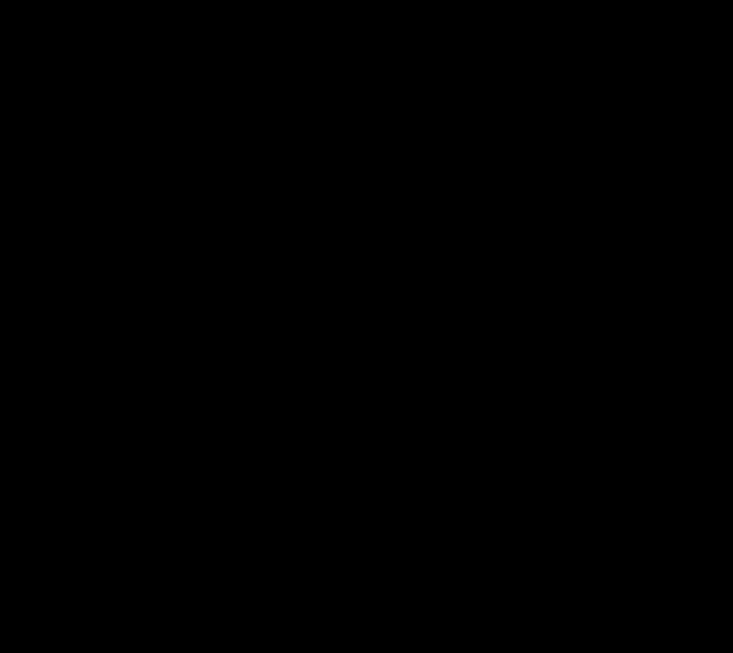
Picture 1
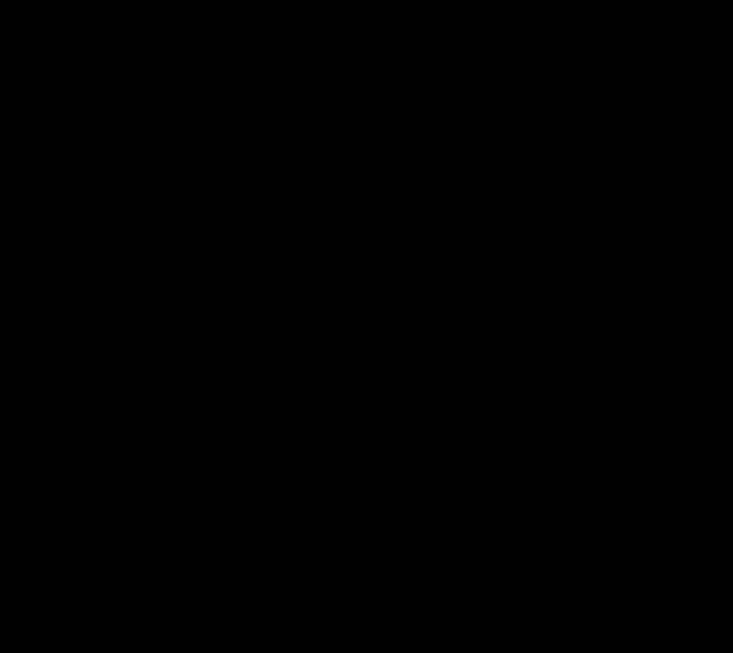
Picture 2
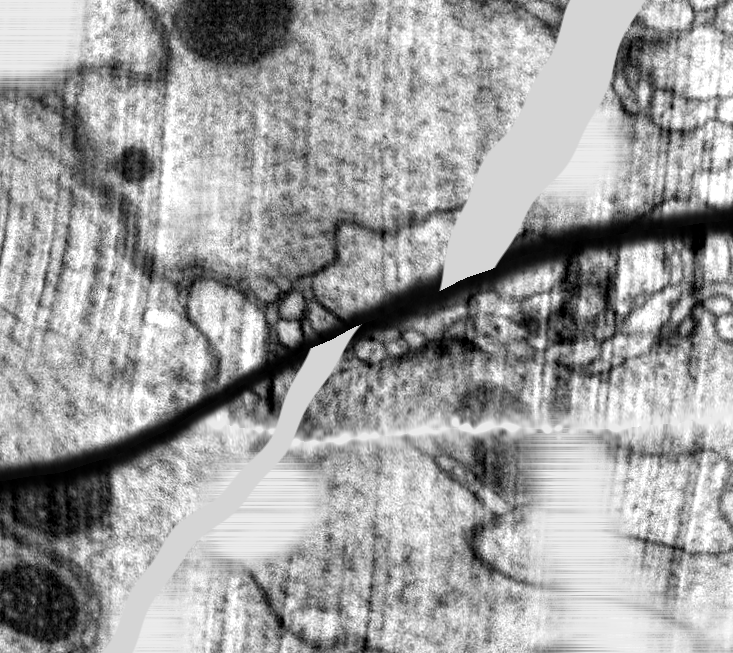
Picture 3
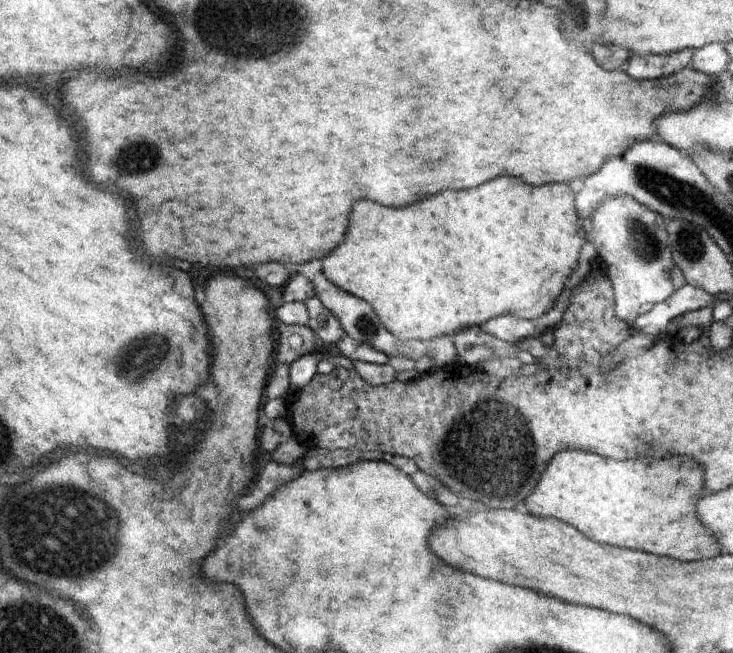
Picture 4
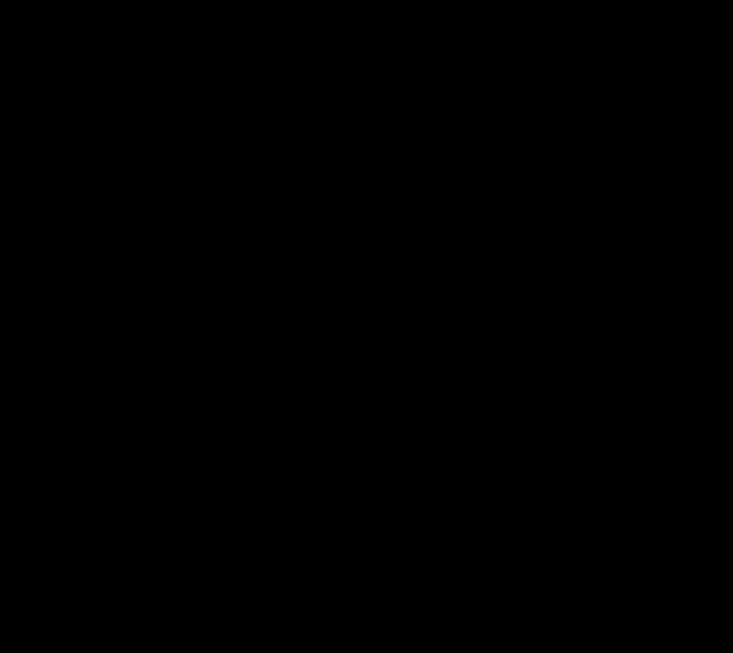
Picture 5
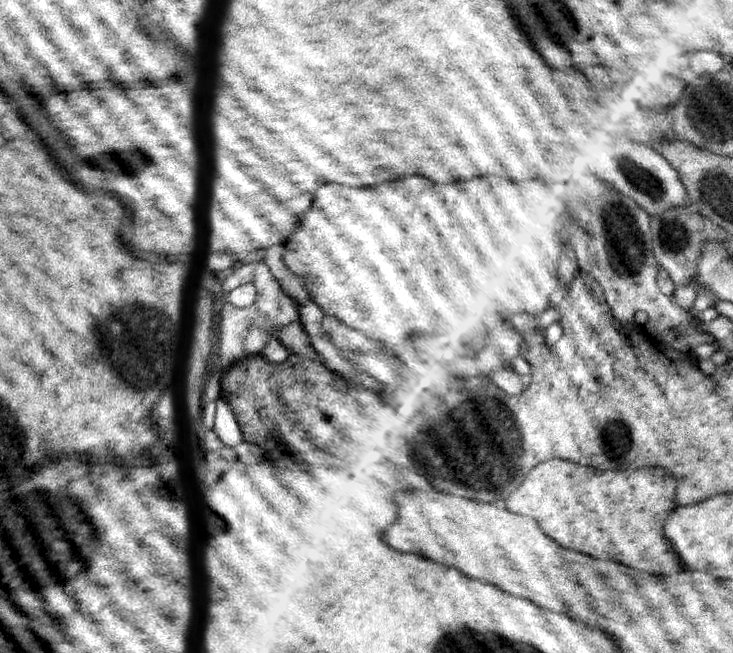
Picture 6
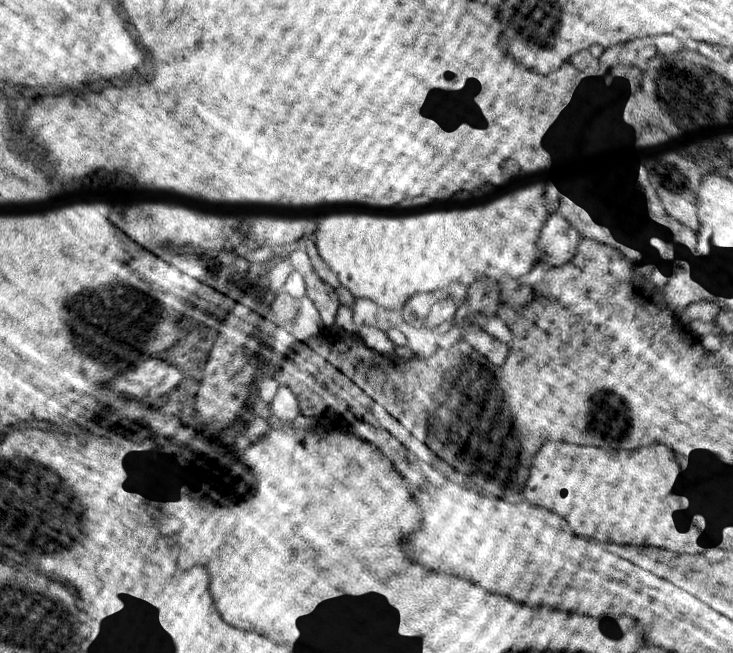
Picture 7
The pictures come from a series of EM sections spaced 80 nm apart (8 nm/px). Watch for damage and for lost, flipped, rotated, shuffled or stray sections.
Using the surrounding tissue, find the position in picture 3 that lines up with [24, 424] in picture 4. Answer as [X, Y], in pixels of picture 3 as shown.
[2, 440]

